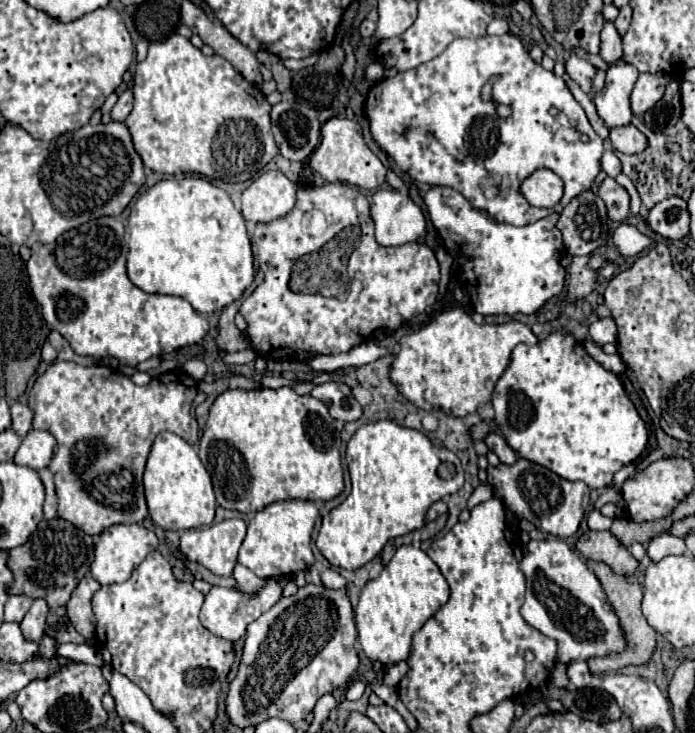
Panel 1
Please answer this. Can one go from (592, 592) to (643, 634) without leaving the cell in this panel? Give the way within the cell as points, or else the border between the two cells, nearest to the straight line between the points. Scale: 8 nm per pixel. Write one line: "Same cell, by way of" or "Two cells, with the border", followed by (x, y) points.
Two cells, with the border (586, 560), (588, 567), (600, 580), (608, 596), (608, 601), (619, 619), (620, 627), (625, 637), (625, 647), (622, 652), (606, 655)

